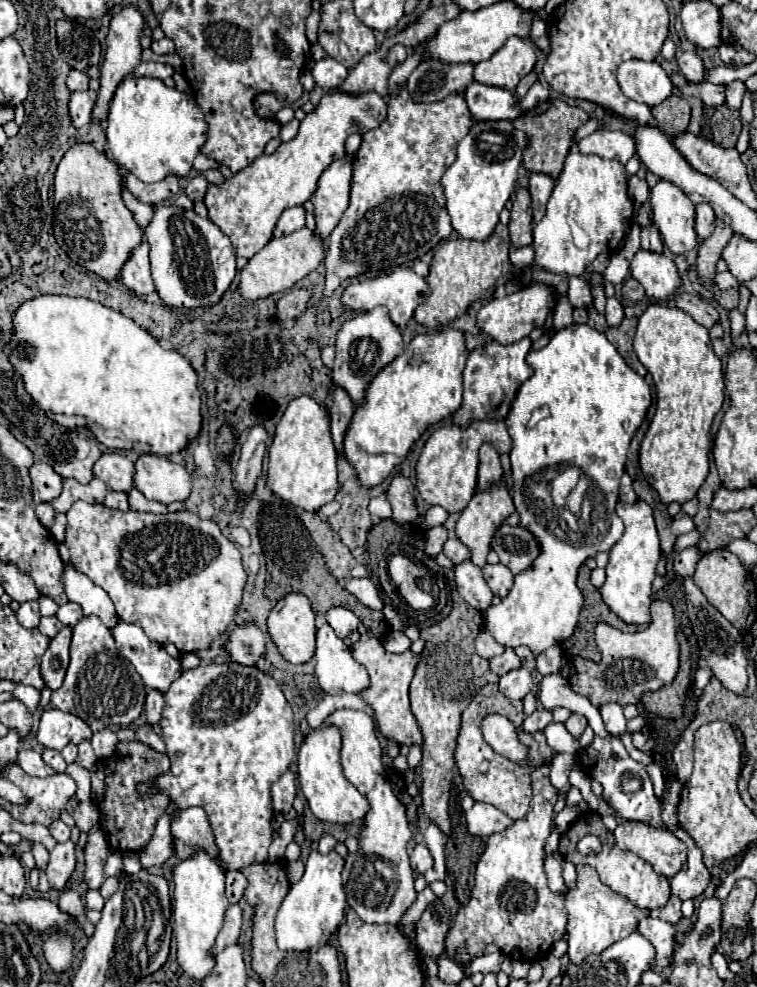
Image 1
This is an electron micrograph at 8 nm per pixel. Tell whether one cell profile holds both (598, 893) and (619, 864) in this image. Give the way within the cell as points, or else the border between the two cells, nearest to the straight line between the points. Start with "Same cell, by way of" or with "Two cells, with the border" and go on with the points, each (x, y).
Two cells, with the border (587, 865), (592, 865), (596, 869), (600, 880), (606, 886), (628, 898), (638, 908), (651, 911), (655, 909)

